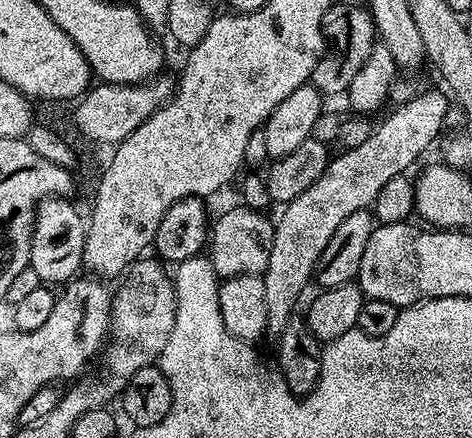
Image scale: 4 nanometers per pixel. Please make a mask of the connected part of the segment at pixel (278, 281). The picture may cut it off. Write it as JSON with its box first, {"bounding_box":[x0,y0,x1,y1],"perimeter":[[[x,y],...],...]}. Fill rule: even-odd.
{"bounding_box":[263,88,450,338],"perimeter":[[[437,88],[429,92],[417,91],[406,103],[396,104],[393,112],[380,125],[377,123],[373,127],[366,142],[354,146],[354,150],[337,151],[329,159],[326,170],[322,170],[322,178],[318,178],[310,190],[283,205],[281,212],[284,213],[274,220],[274,242],[263,275],[266,333],[269,337],[279,338],[294,318],[295,312],[292,311],[300,295],[307,290],[308,283],[313,283],[322,250],[326,250],[330,238],[334,238],[334,230],[338,230],[350,214],[358,214],[363,208],[371,209],[382,186],[386,186],[390,178],[405,175],[409,171],[407,168],[440,140],[445,131],[444,119],[448,116],[450,96],[447,91]]]}

